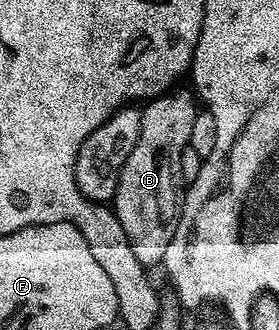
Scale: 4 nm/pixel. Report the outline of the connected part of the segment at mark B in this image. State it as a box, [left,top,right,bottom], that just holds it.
[114,88,198,268]

